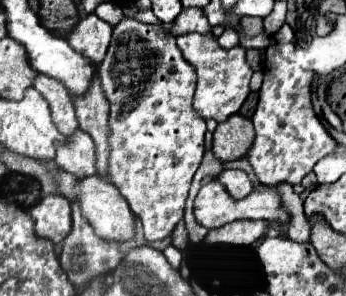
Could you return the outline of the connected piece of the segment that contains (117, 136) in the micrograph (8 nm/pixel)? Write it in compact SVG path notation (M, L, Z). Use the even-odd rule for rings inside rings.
M123 18L113 26L113 38L105 60L97 68L105 96L111 104L109 114L109 182L129 202L133 214L141 218L145 238L149 242L171 236L175 226L183 220L185 202L189 196L191 180L201 164L205 146L205 120L193 108L193 94L197 76L193 66L181 56L175 44L175 36L169 34L161 24L143 24L137 20Z

